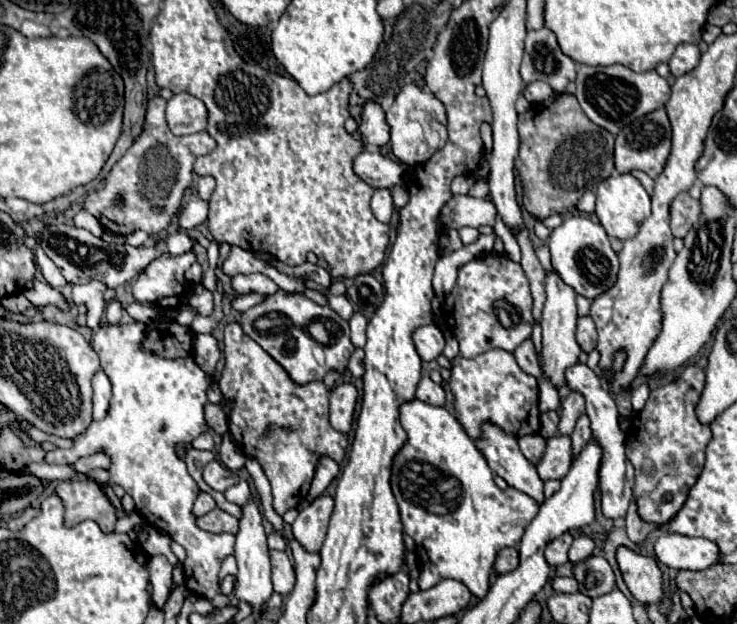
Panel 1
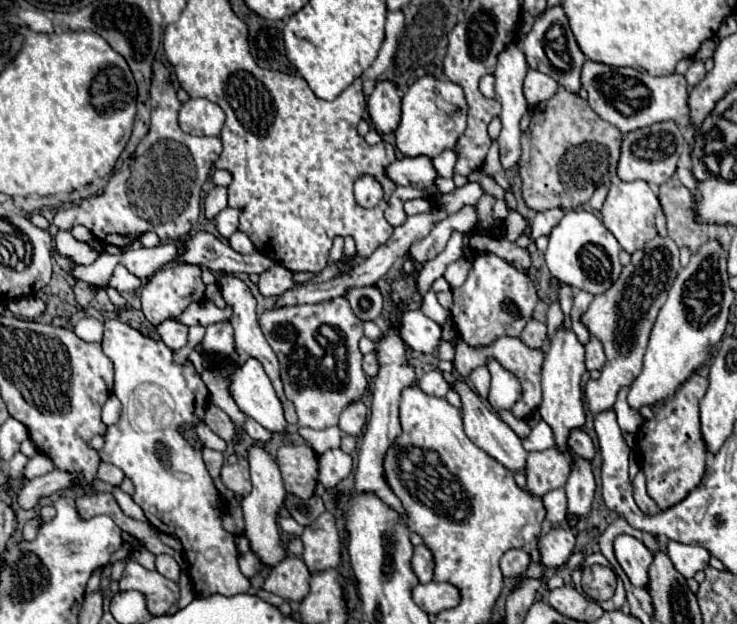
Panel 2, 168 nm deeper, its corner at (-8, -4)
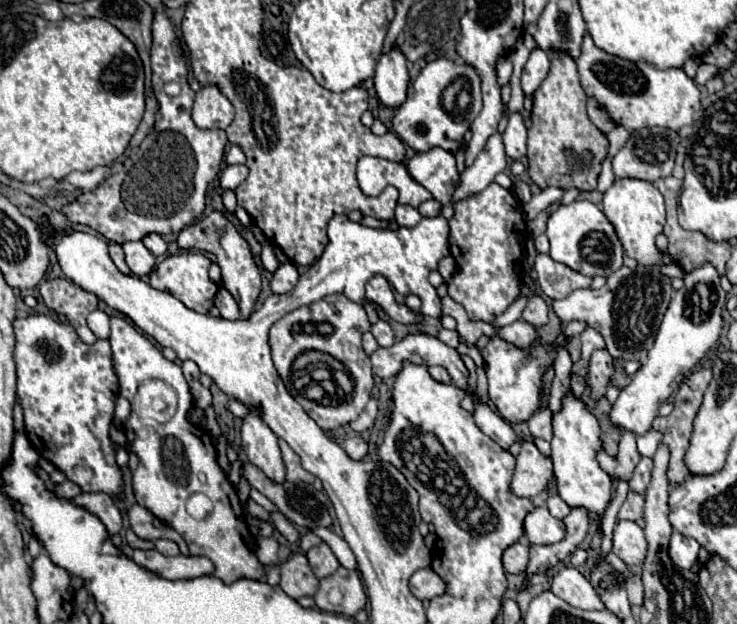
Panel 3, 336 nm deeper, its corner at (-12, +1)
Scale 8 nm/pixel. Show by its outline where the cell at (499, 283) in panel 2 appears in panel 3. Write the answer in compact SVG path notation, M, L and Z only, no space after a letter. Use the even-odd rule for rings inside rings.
M488 184L480 194L474 194L472 198L458 200L454 204L454 216L448 220L450 226L450 254L456 260L456 274L448 286L448 296L462 304L472 320L482 320L490 322L494 316L504 314L506 308L514 302L514 298L520 294L520 284L522 284L522 250L524 250L524 240L526 240L526 216L522 210L522 204L518 198L498 186L498 184Z

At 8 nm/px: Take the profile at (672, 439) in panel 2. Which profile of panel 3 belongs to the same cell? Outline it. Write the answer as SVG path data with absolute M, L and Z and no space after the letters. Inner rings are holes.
M702 368L698 372L692 372L680 384L680 388L678 388L678 392L674 396L674 410L668 416L658 416L654 420L654 424L652 424L654 430L664 432L664 438L662 440L670 446L670 454L672 454L670 456L670 466L668 466L668 480L670 482L678 482L680 484L680 482L686 480L686 476L690 476L690 472L684 466L684 460L682 458L684 458L684 454L688 450L688 442L690 442L690 434L692 434L692 420L694 420L694 416L696 416L696 412L698 412L698 408L702 404L702 396L704 396L710 380L712 380L712 370L710 368Z

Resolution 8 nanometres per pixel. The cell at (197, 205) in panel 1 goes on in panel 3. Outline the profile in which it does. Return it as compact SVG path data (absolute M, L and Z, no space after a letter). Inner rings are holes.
M232 164L232 166L226 166L224 172L220 174L220 186L222 188L230 188L230 190L236 190L240 182L244 182L244 178L248 176L248 168L244 164Z

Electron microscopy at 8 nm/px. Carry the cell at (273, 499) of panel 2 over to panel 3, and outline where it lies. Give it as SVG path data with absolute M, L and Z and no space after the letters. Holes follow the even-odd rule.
M248 408L248 414L242 418L240 434L242 434L242 450L246 452L248 460L274 482L284 482L286 470L278 448L278 436L262 422L260 412Z

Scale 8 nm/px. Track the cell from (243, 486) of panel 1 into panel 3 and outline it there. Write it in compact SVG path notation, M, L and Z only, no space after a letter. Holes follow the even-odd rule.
M330 294L320 302L300 306L274 322L270 328L272 360L286 390L322 430L338 430L348 426L368 404L374 378L370 358L364 354L360 344L364 330L370 330L364 306L344 298L344 294ZM320 324L330 324L332 332L320 334Z

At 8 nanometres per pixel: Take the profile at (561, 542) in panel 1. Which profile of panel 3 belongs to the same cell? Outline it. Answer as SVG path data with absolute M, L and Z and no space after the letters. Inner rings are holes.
M536 506L524 518L524 534L530 544L554 544L560 542L566 534L566 526L562 520L552 518L546 506Z

